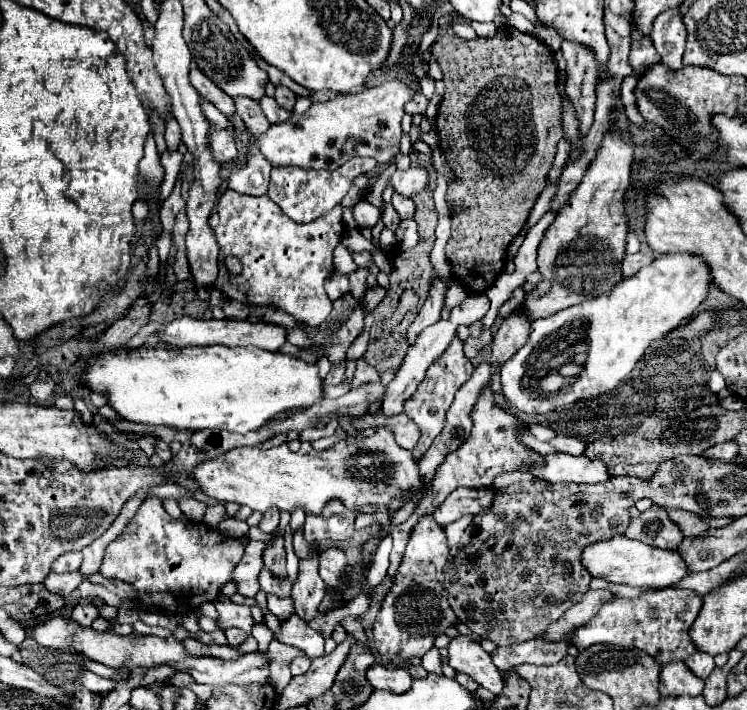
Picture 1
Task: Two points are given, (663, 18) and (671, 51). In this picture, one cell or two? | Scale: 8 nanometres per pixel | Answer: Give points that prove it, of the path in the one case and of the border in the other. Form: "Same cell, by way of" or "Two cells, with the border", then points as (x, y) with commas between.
Same cell, by way of (658, 36), (662, 50)

